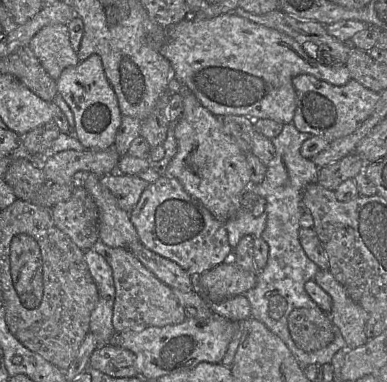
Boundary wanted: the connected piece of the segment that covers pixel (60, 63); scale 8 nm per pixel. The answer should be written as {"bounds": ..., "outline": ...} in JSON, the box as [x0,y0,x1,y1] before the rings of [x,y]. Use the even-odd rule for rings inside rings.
{"bounds":[28,24,80,81],"outline":[[[53,24],[43,27],[32,37],[28,47],[54,81],[63,70],[80,62],[71,46],[67,25]]]}

